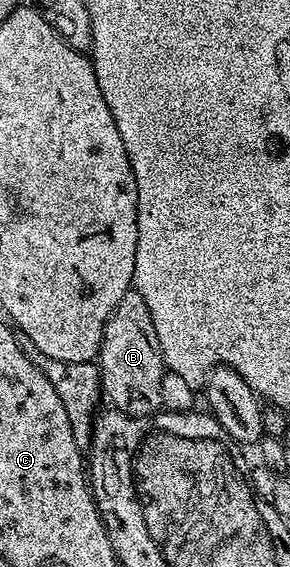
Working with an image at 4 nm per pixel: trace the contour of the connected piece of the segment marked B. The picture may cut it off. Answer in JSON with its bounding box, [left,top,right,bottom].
[97,289,163,419]

